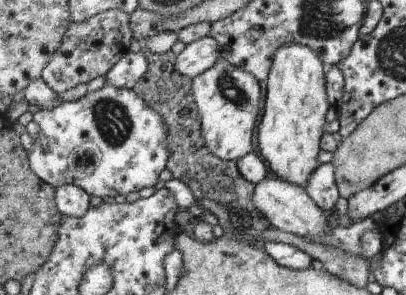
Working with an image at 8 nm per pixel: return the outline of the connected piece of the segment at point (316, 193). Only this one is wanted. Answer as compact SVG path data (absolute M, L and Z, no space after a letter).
M330 162L319 165L314 176L308 180L305 189L322 210L327 211L329 215L334 213L341 197L334 164Z

